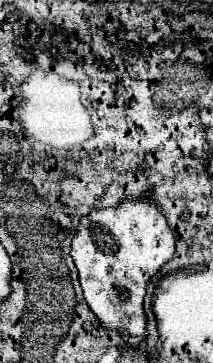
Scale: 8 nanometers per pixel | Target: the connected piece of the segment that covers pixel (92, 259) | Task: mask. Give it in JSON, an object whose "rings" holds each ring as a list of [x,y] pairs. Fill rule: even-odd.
{"rings":[[[121,202],[117,208],[93,210],[81,220],[73,238],[71,256],[79,270],[83,296],[97,316],[99,324],[109,330],[125,332],[135,342],[147,340],[147,316],[143,298],[151,276],[175,256],[175,236],[167,220],[153,202]]]}

